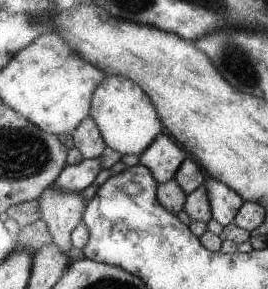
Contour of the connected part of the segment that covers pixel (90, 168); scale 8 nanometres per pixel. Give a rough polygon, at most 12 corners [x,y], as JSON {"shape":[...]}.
{"shape":[[100,158],[67,165],[53,185],[82,192],[94,183]]}

